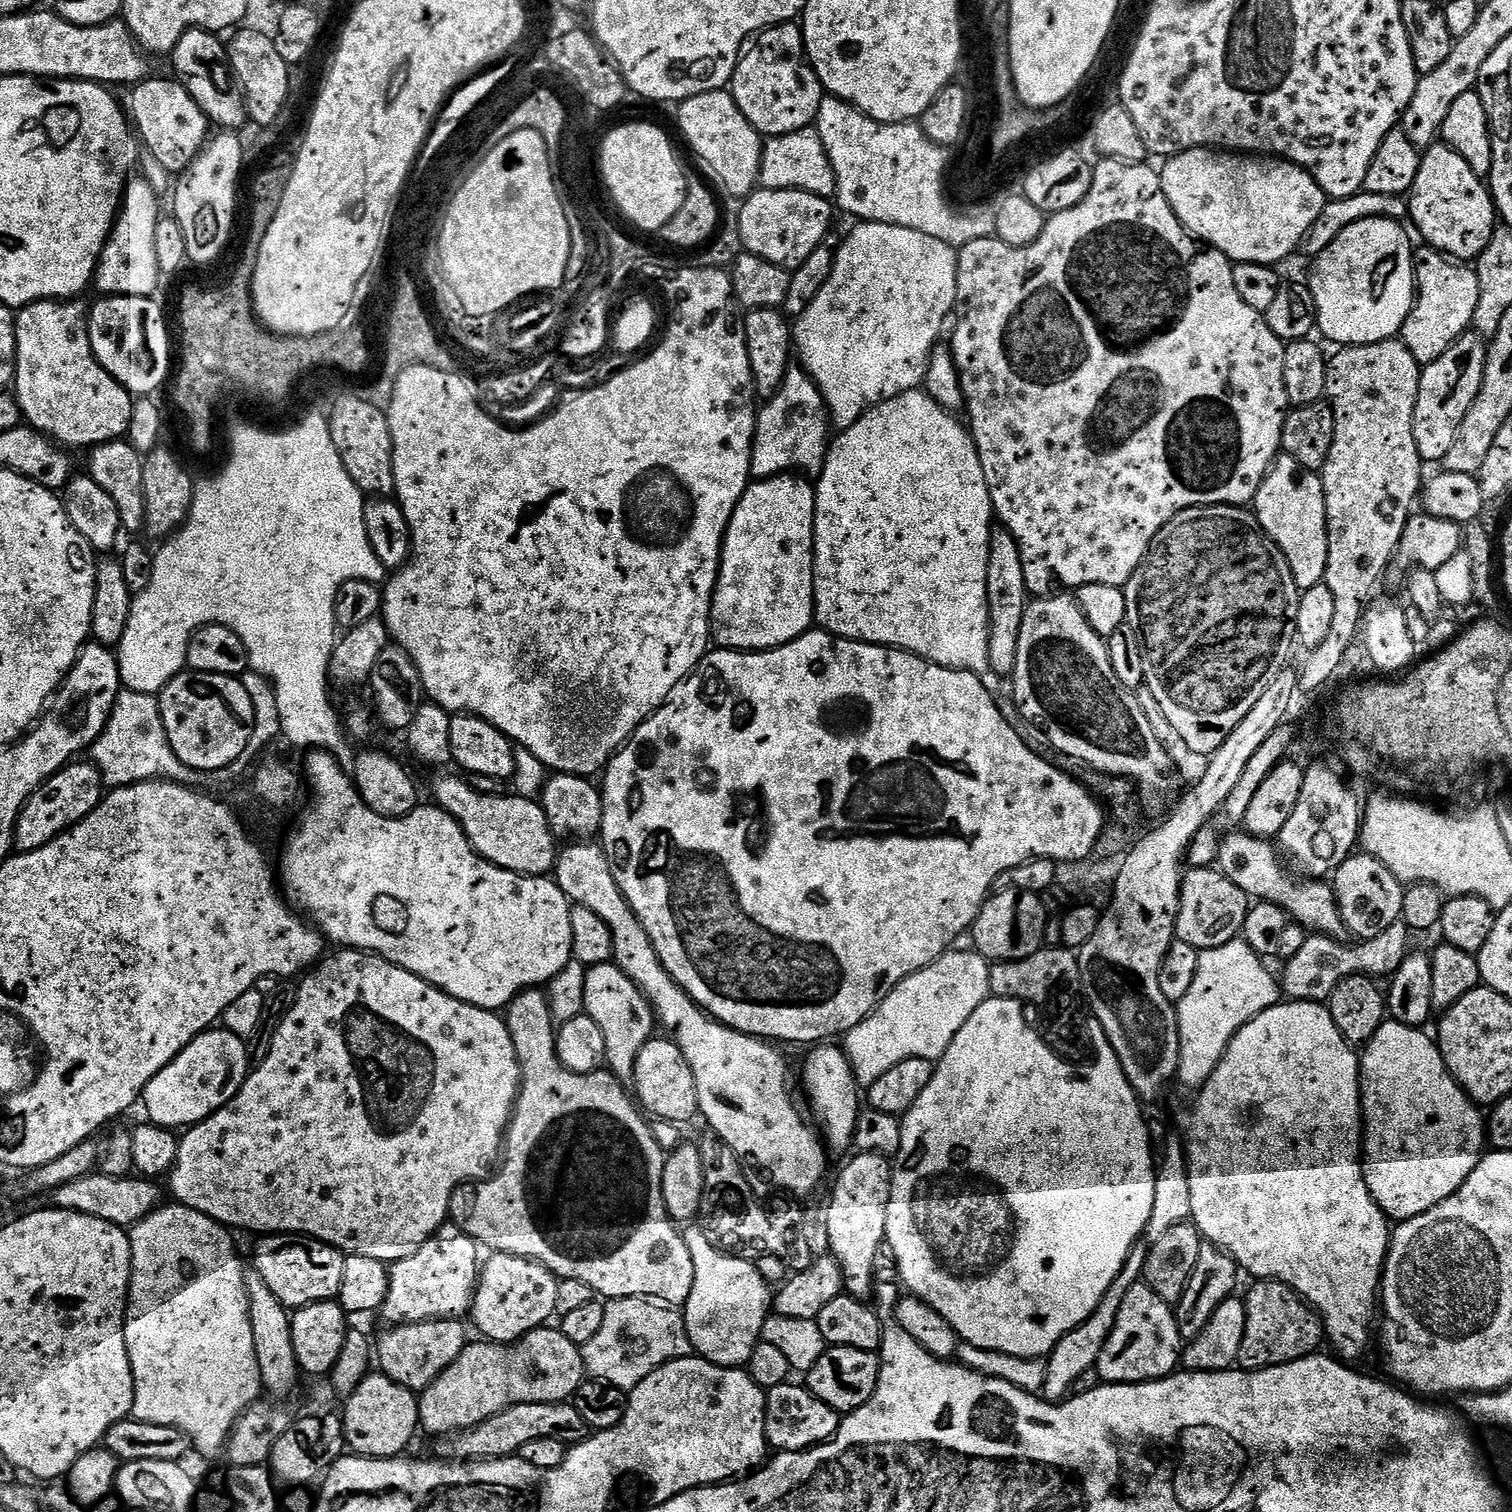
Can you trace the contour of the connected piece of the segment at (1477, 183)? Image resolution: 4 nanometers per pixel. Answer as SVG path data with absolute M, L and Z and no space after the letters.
M1443 142L1421 155L1418 178L1414 178L1407 201L1411 227L1420 231L1421 241L1456 262L1475 261L1498 227L1498 213L1487 183L1470 170L1462 154Z

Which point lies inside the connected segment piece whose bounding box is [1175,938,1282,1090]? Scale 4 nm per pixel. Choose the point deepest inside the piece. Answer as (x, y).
(1232, 985)

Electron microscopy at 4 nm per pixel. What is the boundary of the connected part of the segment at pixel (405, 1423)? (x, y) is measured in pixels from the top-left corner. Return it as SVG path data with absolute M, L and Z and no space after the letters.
M369 1374L347 1397L345 1404L348 1405L342 1411L344 1439L355 1455L372 1456L376 1460L399 1457L412 1435L418 1432L420 1402L417 1393L383 1374Z

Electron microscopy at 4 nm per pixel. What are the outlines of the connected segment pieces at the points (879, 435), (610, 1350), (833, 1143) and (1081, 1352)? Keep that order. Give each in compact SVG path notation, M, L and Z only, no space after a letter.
M913 390L906 394L898 394L898 398L890 398L878 406L874 406L854 426L843 429L840 436L831 441L828 445L828 454L824 457L824 464L819 470L818 479L815 481L816 489L816 525L814 526L814 550L812 551L812 565L814 566L814 602L816 603L815 623L823 631L831 632L834 636L844 636L847 640L862 640L865 644L880 644L884 648L901 648L903 652L912 652L937 664L943 668L957 668L963 672L975 672L984 674L989 671L988 666L988 595L986 594L986 566L990 566L990 538L994 527L994 513L992 510L992 499L990 490L986 486L986 474L982 474L982 462L978 458L976 443L972 441L972 433L963 423L956 421L957 417L948 409L944 408L924 390Z
M642 1296L609 1299L602 1327L591 1342L582 1345L584 1371L591 1379L631 1390L666 1362L693 1355L694 1349L684 1317L675 1307L653 1302Z
M824 1042L809 1051L812 1053L804 1060L804 1092L812 1107L811 1119L818 1125L825 1145L835 1153L834 1151L844 1152L853 1147L862 1100L861 1097L860 1100L856 1097L858 1085L843 1047L831 1048L832 1046L831 1043Z
M1143 1247L1133 1248L1132 1253L1128 1255L1128 1261L1122 1266L1120 1276L1114 1278L1110 1290L1098 1306L1098 1310L1094 1310L1094 1314L1090 1314L1090 1318L1086 1318L1086 1322L1082 1322L1082 1326L1070 1330L1070 1334L1066 1334L1062 1338L1062 1342L1058 1342L1058 1346L1054 1346L1054 1350L1048 1353L1043 1399L1049 1402L1063 1401L1075 1389L1082 1374L1086 1370L1095 1368L1098 1358L1102 1354L1102 1346L1106 1346L1106 1338L1110 1338L1110 1334L1114 1330L1114 1322L1118 1322L1118 1310L1122 1306L1122 1298L1126 1298L1126 1294L1141 1279L1145 1255Z

